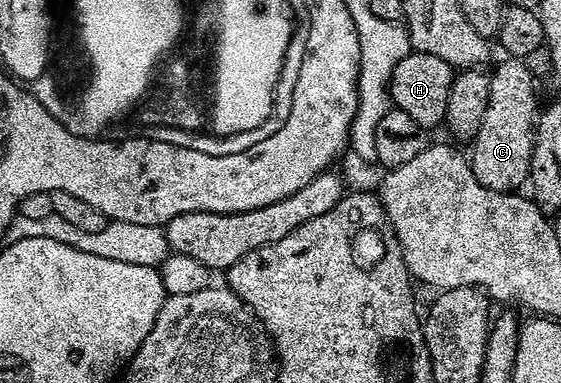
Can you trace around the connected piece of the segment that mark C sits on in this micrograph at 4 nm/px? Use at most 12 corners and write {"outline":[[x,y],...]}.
{"outline":[[507,57],[470,164],[483,187],[521,189],[535,146],[535,75]]}

